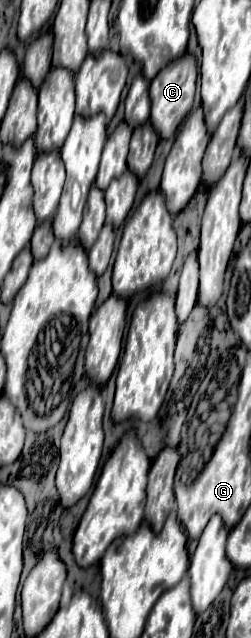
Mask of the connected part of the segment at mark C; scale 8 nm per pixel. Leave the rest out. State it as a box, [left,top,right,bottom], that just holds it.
[149,53,197,139]

